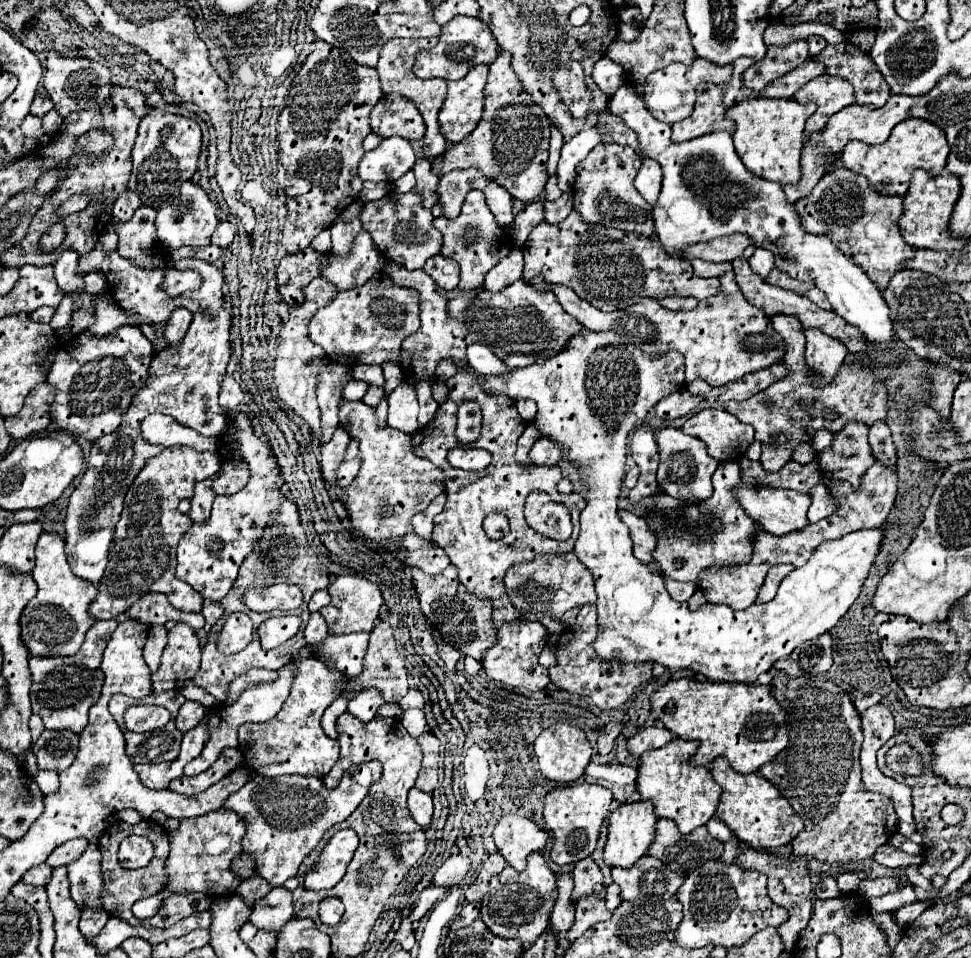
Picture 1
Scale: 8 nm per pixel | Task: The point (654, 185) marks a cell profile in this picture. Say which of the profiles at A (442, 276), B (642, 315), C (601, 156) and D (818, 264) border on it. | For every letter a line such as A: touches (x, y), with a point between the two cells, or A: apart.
A: apart
B: apart
C: touches (636, 188)
D: touches (662, 177)

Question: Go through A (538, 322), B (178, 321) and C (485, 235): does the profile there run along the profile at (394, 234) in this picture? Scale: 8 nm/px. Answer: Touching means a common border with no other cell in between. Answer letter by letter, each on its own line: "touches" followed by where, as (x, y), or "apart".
A: touches (402, 266)
B: apart
C: touches (440, 233)

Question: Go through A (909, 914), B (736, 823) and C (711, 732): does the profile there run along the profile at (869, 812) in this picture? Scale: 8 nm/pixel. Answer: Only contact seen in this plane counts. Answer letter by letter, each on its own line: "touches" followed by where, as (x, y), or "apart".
A: apart
B: touches (788, 801)
C: touches (786, 728)

